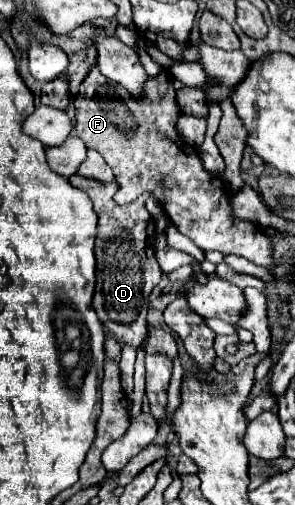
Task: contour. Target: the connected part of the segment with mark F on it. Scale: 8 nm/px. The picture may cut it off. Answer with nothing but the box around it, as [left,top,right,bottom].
[75,66,273,268]

